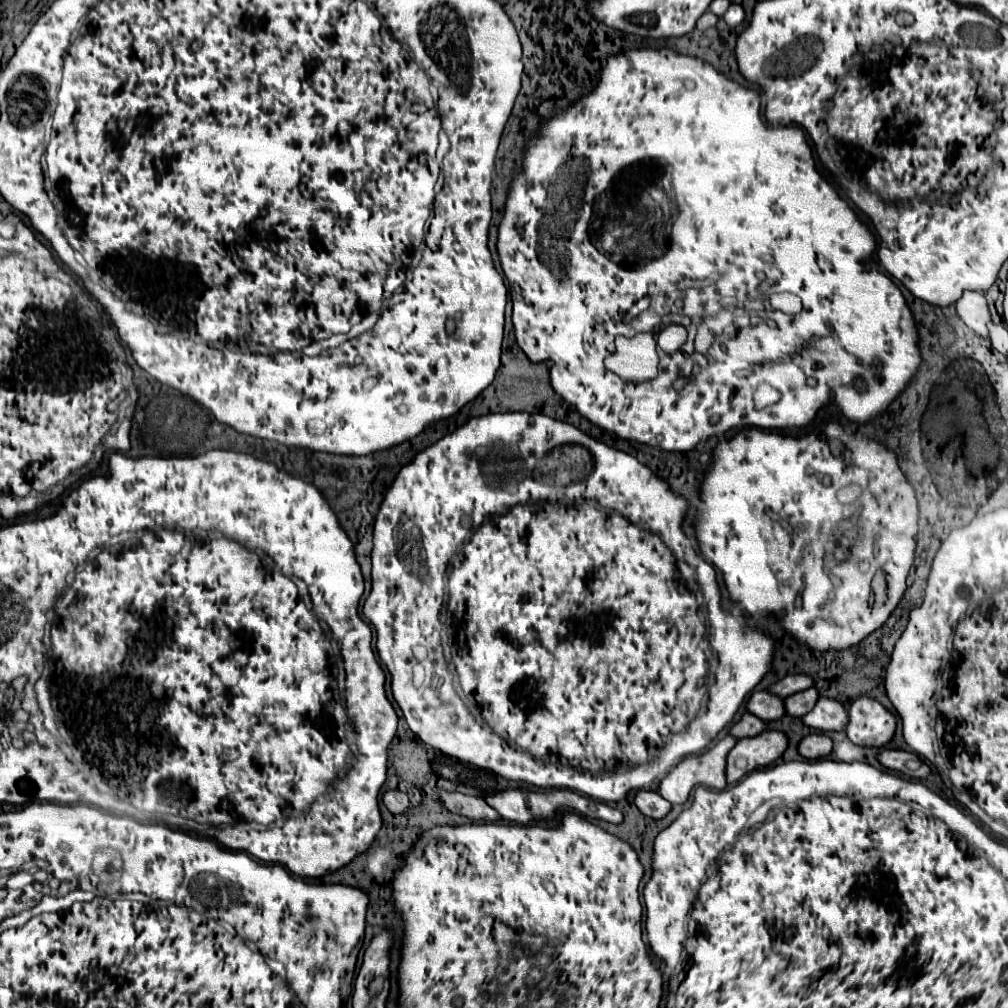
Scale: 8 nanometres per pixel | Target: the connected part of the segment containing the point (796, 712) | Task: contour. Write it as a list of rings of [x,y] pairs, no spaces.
[[[814,687],[810,689],[804,689],[800,693],[794,693],[790,697],[784,699],[784,709],[786,709],[786,715],[792,715],[792,717],[802,717],[806,715],[808,711],[812,711],[812,707],[816,705],[818,701],[818,691]]]

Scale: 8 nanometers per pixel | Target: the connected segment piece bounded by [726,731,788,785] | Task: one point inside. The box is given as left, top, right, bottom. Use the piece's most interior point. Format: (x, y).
(760, 751)

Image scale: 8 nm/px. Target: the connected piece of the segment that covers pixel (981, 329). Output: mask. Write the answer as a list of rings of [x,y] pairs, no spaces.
[[[966,291],[962,295],[962,299],[956,303],[956,311],[960,315],[960,319],[974,329],[978,335],[982,335],[984,339],[988,339],[988,319],[990,319],[990,311],[986,305],[986,299],[982,293],[972,293]]]

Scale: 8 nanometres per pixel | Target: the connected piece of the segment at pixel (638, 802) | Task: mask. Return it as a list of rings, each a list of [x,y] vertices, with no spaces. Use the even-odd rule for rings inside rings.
[[[636,791],[634,795],[634,805],[646,815],[646,817],[652,817],[652,819],[662,819],[672,803],[668,803],[664,797],[660,797],[660,793],[656,791]]]

